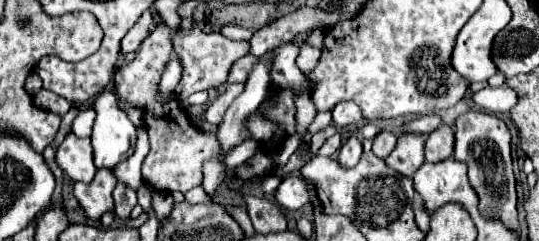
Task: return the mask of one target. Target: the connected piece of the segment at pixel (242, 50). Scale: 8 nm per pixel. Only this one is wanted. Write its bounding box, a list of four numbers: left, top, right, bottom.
[173,25,249,97]

